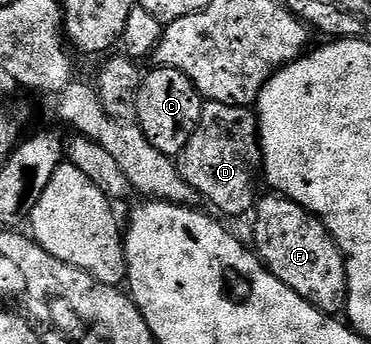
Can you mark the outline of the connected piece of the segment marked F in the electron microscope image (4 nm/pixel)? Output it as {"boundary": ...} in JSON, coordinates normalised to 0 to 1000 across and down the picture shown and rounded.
{"boundary":[[[725,561],[725,570],[706,576],[690,593],[687,628],[693,625],[693,651],[682,660],[682,695],[693,703],[687,715],[687,738],[695,753],[725,791],[741,805],[752,805],[752,817],[763,817],[763,828],[774,828],[774,840],[795,840],[795,852],[806,852],[806,863],[817,863],[817,875],[827,875],[838,887],[849,887],[849,898],[860,898],[873,916],[895,916],[900,922],[916,919],[930,901],[930,878],[935,875],[935,782],[930,779],[930,738],[914,724],[914,712],[892,689],[892,677],[879,660],[865,651],[863,637],[852,637],[846,625],[827,608],[817,608],[801,590],[787,590],[744,561]]]}

